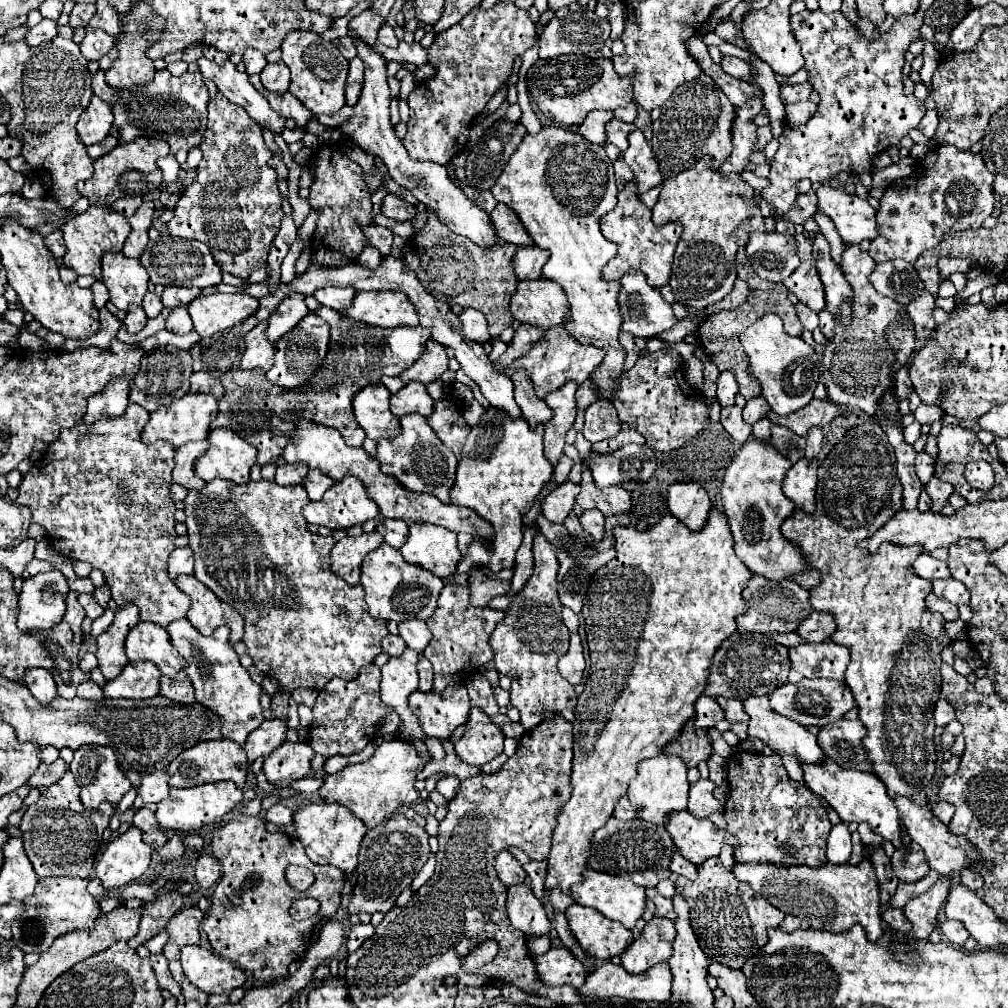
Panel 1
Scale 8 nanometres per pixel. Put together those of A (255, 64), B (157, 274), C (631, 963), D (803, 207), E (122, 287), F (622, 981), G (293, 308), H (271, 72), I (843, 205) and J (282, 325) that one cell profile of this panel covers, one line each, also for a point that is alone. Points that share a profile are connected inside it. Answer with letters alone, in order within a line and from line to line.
A
B
C
D
E
F
G J
H
I

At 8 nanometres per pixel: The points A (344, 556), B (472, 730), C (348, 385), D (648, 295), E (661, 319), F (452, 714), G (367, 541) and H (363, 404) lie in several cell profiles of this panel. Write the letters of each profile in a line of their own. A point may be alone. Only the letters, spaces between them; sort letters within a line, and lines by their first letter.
A G
B
C
D E
F
H

